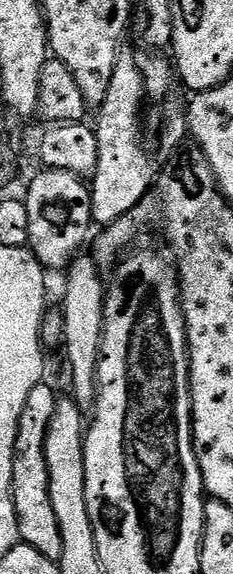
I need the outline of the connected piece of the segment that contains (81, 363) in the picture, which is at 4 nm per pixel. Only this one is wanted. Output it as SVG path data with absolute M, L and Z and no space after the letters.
M86 256L75 257L74 261L70 263L68 269L65 271L64 277L66 277L66 299L62 302L60 307L60 313L62 316L62 333L64 335L64 351L66 350L66 356L70 360L70 372L74 376L74 391L72 391L72 397L79 406L83 408L93 407L96 401L96 375L98 372L98 360L100 357L100 351L102 349L102 308L106 300L107 287L104 285L104 278L102 282L103 271L100 269L97 262L94 261L93 257Z

